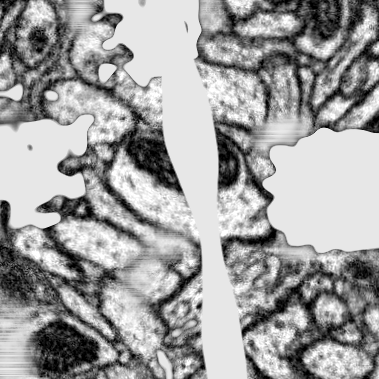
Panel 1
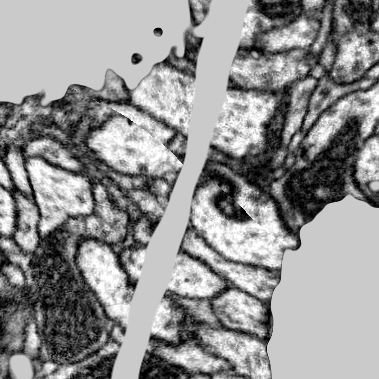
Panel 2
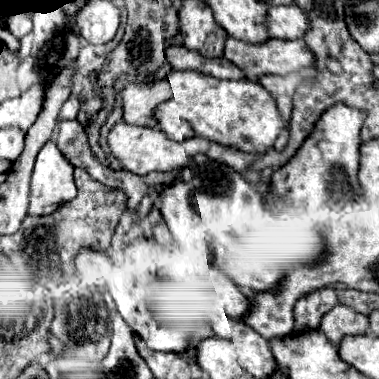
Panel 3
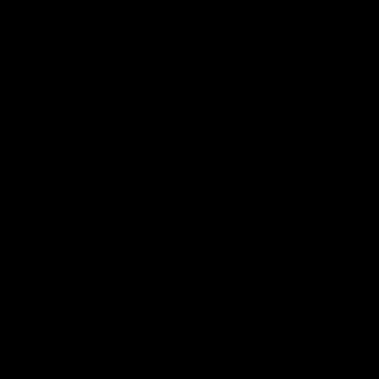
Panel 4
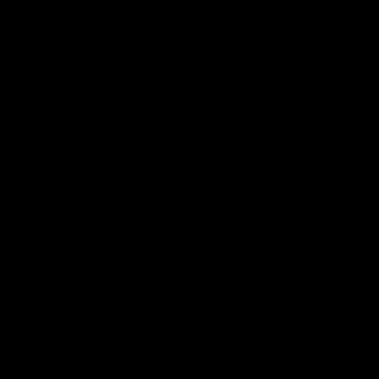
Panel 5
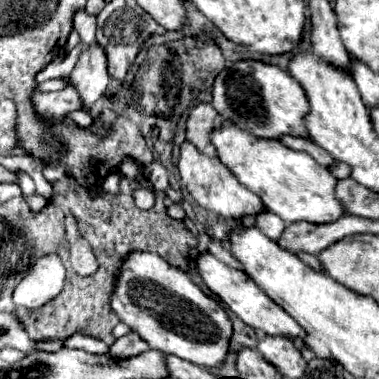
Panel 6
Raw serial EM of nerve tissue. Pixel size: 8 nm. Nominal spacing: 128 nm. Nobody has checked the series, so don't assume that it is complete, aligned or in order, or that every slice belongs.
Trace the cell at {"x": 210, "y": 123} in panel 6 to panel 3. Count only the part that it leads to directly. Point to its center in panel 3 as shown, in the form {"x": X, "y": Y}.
{"x": 140, "y": 99}

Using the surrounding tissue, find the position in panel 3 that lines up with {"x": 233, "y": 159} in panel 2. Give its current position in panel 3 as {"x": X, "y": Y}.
{"x": 212, "y": 140}

